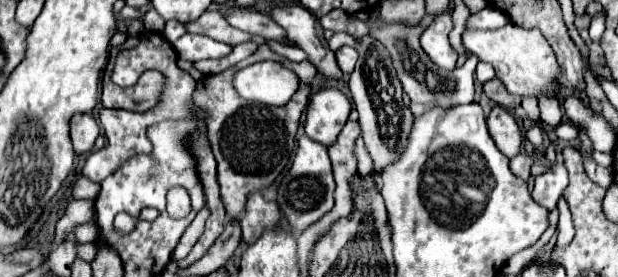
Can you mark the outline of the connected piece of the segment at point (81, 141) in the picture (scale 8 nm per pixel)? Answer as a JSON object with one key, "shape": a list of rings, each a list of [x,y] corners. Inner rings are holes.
{"shape":[[[82,113],[82,115],[72,117],[70,137],[72,137],[72,143],[74,143],[74,151],[78,155],[92,151],[94,141],[96,141],[98,135],[100,135],[100,127],[90,113]]]}

